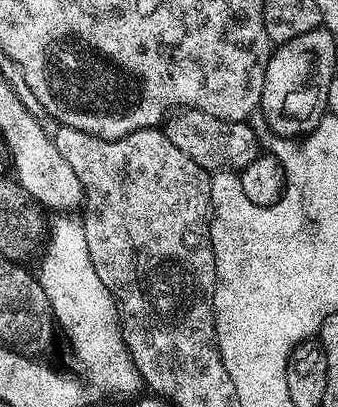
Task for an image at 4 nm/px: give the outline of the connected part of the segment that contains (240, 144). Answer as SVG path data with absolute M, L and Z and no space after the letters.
M191 109L183 121L169 120L164 127L172 144L184 151L192 163L207 171L240 171L260 156L258 133L246 121L221 121L212 115L204 115L198 109Z

